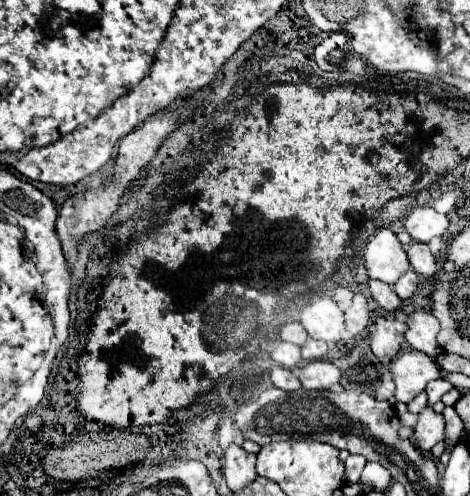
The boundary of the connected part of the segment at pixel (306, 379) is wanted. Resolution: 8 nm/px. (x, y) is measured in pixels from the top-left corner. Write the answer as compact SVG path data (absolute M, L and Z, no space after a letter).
M307 361L297 375L303 389L329 389L341 379L341 371L331 361Z

